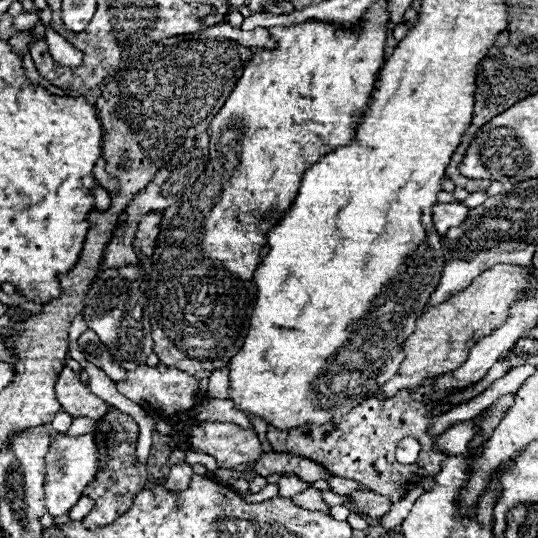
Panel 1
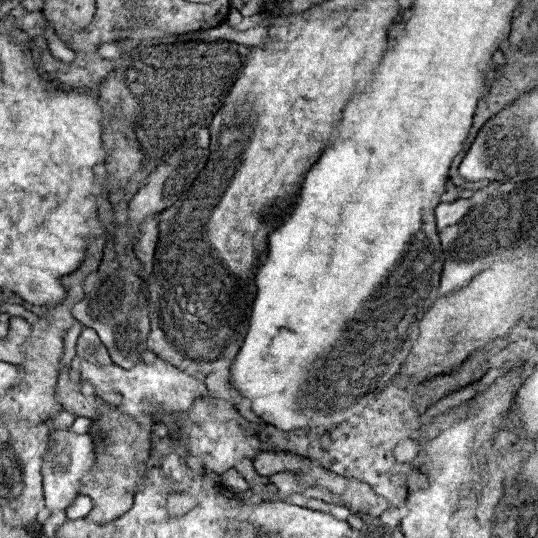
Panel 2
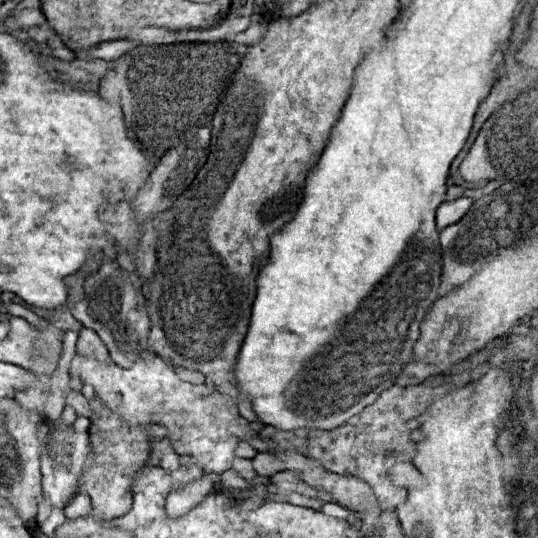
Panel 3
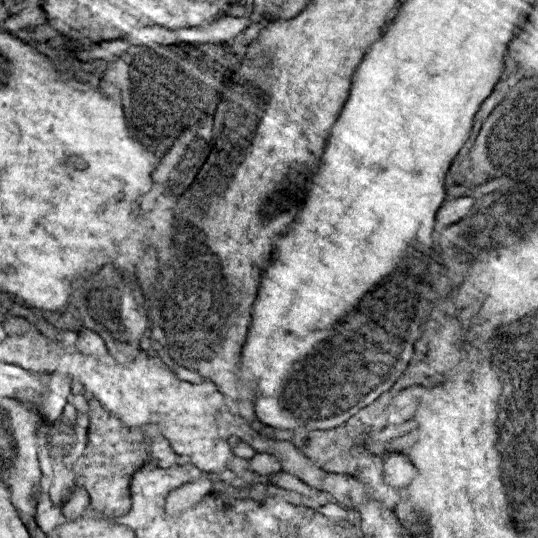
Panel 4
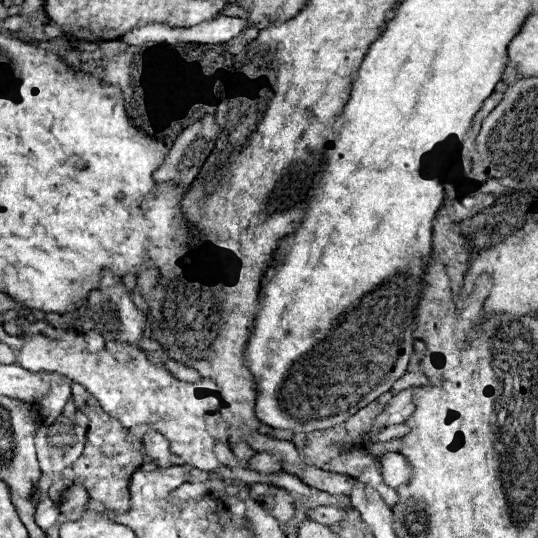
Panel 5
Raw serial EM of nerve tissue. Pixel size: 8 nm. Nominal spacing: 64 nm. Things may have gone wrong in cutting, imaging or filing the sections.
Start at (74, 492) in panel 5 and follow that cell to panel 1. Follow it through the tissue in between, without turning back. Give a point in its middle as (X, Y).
(85, 505)

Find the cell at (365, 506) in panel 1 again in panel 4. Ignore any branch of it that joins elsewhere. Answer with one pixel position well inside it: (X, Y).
(342, 487)

